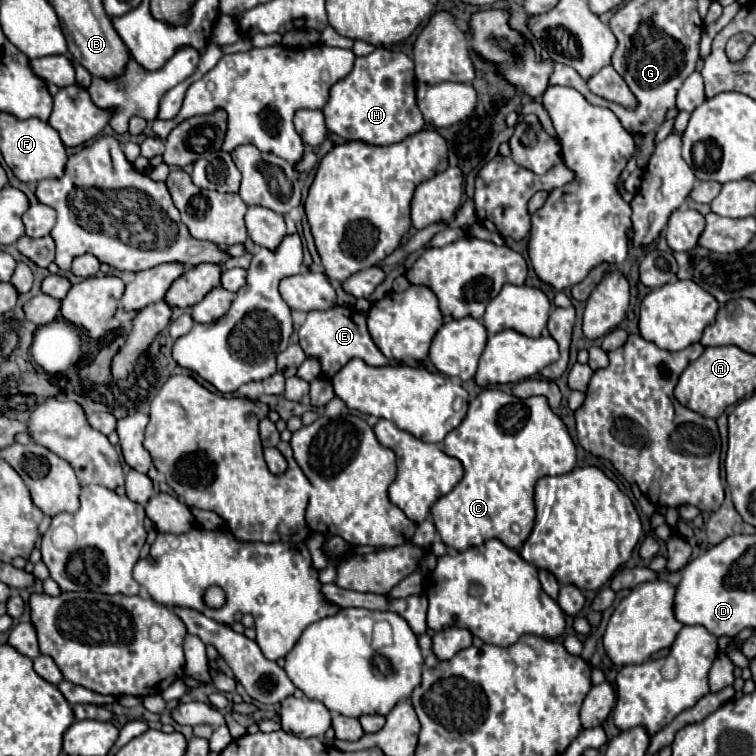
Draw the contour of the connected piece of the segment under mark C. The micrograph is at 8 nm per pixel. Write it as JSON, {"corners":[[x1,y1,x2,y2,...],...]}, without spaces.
{"corners":[[484,389,476,399,470,401,464,421,446,435,442,451,462,461,464,477,448,495,440,497,432,505,430,513,442,541,456,551,464,551,472,545,482,545,488,539,500,539,506,547,520,551,534,527,534,483,546,475,570,473,576,465,574,441,562,419,550,409,548,399,520,399,500,389]]}

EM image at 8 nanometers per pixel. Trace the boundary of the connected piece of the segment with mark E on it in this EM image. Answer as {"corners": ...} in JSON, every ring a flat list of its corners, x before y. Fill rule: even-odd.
{"corners":[[332,307,328,311,312,311,308,313,304,325,298,331,300,335,300,347,304,349,306,357,320,361,320,377,332,379,350,359,360,357,372,367,384,367,384,365,402,365,400,361,386,359,380,349,374,345,368,327,366,327,366,315,356,313,352,315,350,307]]}

